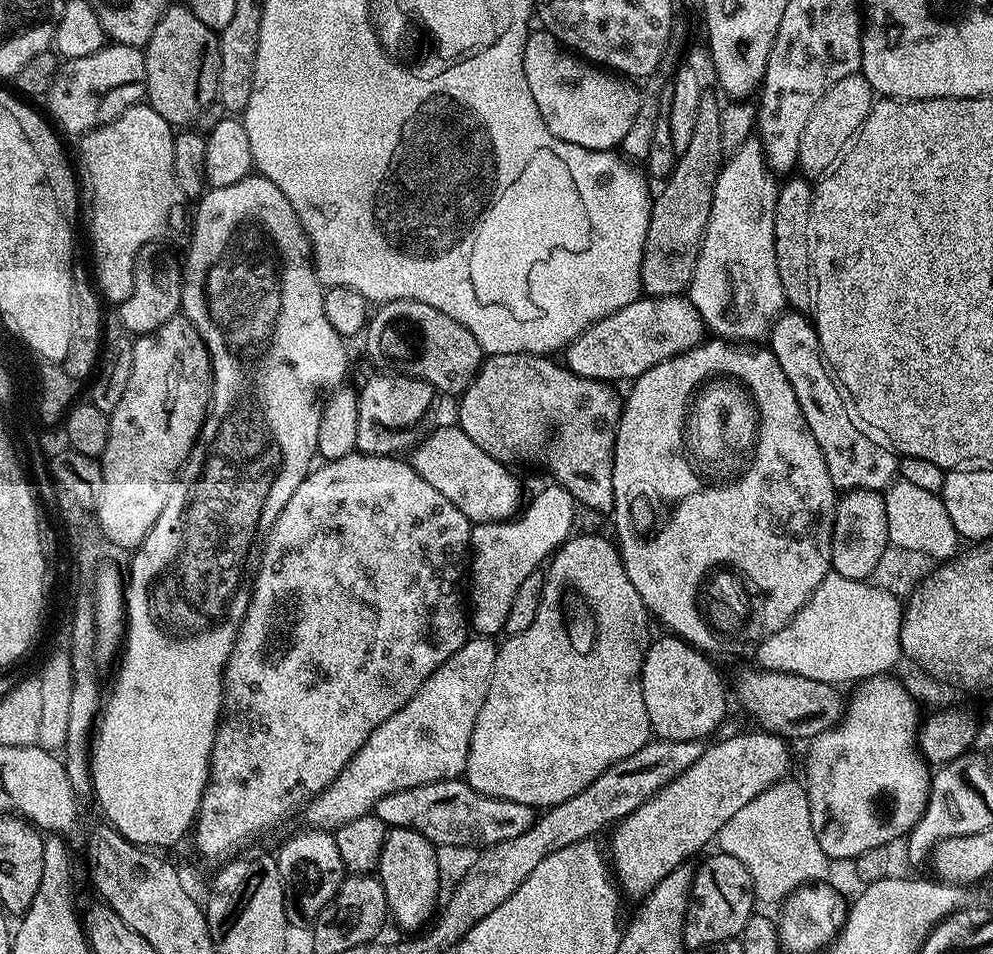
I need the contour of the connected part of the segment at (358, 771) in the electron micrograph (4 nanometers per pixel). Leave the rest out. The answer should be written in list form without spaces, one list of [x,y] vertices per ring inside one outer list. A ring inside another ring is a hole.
[[[469,638],[382,726],[366,738],[354,758],[332,783],[307,801],[304,816],[316,830],[335,830],[359,816],[369,815],[376,804],[398,790],[410,790],[439,780],[463,777],[468,747],[482,702],[494,674],[497,641]],[[308,808],[308,809],[307,809]]]

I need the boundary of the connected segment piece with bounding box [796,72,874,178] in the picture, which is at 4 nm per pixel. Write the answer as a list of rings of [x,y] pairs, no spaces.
[[[860,72],[850,74],[846,78],[834,82],[822,98],[810,110],[810,119],[806,122],[806,130],[802,130],[802,142],[798,146],[796,163],[805,177],[819,178],[829,171],[843,157],[846,149],[855,141],[860,127],[872,113],[874,93],[870,82]]]

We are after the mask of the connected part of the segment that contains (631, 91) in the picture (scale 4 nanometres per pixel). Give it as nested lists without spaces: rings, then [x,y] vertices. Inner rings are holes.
[[[543,30],[529,31],[522,66],[526,70],[526,83],[530,85],[530,94],[534,94],[534,103],[538,105],[538,114],[542,114],[542,122],[546,122],[550,134],[562,138],[562,142],[574,142],[574,146],[603,152],[623,145],[626,130],[630,130],[634,114],[638,114],[642,95],[641,89],[636,89],[631,79],[613,74],[573,54],[559,40]]]

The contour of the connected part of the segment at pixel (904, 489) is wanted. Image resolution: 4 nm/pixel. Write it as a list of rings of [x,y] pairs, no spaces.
[[[901,478],[893,479],[883,489],[882,495],[886,510],[888,543],[891,547],[916,550],[929,555],[935,562],[947,562],[957,555],[958,537],[954,530],[954,522],[950,522],[950,514],[946,514],[946,506],[939,495]]]

